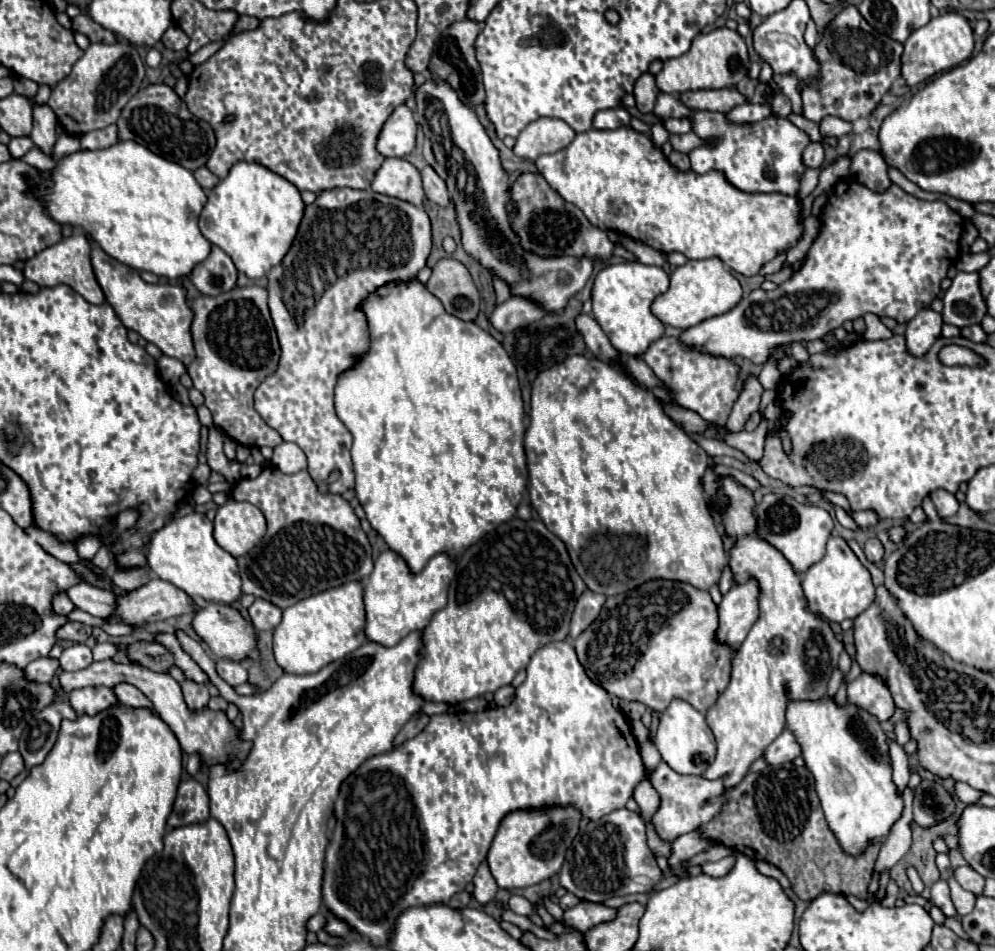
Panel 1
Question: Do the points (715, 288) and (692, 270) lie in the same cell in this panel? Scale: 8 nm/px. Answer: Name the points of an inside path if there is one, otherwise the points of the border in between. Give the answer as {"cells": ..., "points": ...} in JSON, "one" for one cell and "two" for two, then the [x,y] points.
{"cells":"one","points":[[703,281]]}

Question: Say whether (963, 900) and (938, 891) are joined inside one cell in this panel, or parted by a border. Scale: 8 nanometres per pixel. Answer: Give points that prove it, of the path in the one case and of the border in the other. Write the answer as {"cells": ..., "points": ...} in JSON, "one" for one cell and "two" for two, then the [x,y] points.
{"cells":"two","points":[[945,878],[950,889],[950,896],[953,900],[953,905],[955,906],[955,909],[957,910],[957,913],[960,915],[960,917]]}

